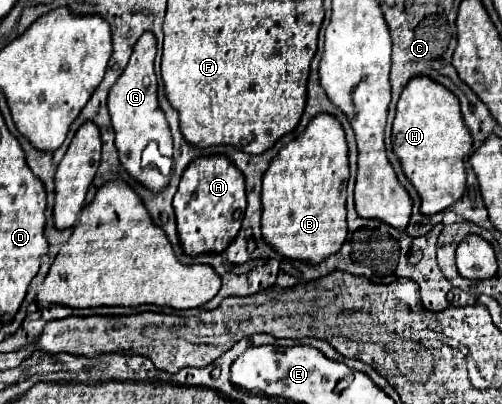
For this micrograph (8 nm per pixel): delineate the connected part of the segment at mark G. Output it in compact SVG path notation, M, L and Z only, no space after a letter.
M144 34L132 52L132 58L122 72L122 76L116 80L116 84L110 88L108 96L108 110L112 118L112 126L116 132L116 150L118 158L124 166L124 170L140 182L144 188L150 192L162 192L170 178L162 176L156 168L142 168L140 166L140 154L146 148L150 140L156 140L160 146L160 152L172 154L172 136L170 128L166 122L164 112L158 106L158 96L156 96L156 72L154 72L154 58L156 58L156 38L154 34Z

